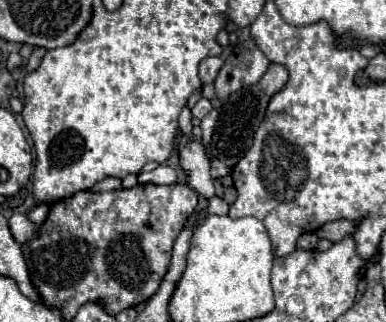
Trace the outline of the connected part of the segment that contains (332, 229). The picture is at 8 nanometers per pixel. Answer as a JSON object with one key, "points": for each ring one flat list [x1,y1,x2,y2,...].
{"points":[[336,220,336,222,328,222,328,224,324,224,324,226,318,230,318,236,336,242,336,240,342,240,346,234,356,232,356,226,358,226,358,224,356,224,354,220]]}

